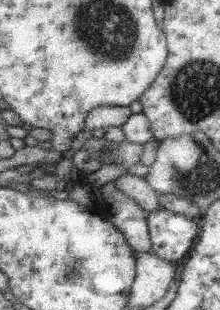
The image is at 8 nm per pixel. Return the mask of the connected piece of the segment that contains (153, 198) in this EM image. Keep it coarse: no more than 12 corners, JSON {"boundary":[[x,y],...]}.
{"boundary":[[127,173],[115,185],[146,212],[162,209],[145,178]]}

